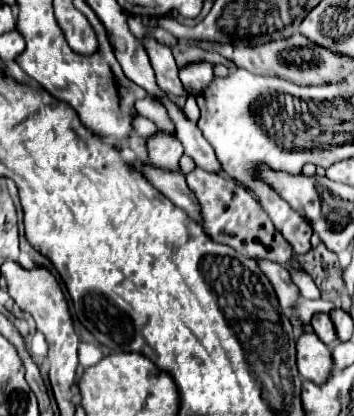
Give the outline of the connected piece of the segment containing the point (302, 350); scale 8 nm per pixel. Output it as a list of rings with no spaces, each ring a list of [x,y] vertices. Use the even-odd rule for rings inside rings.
[[[314,332],[300,334],[296,342],[296,364],[298,372],[314,384],[324,384],[328,380],[330,370],[334,368],[328,346],[322,344],[318,336],[314,336]]]

